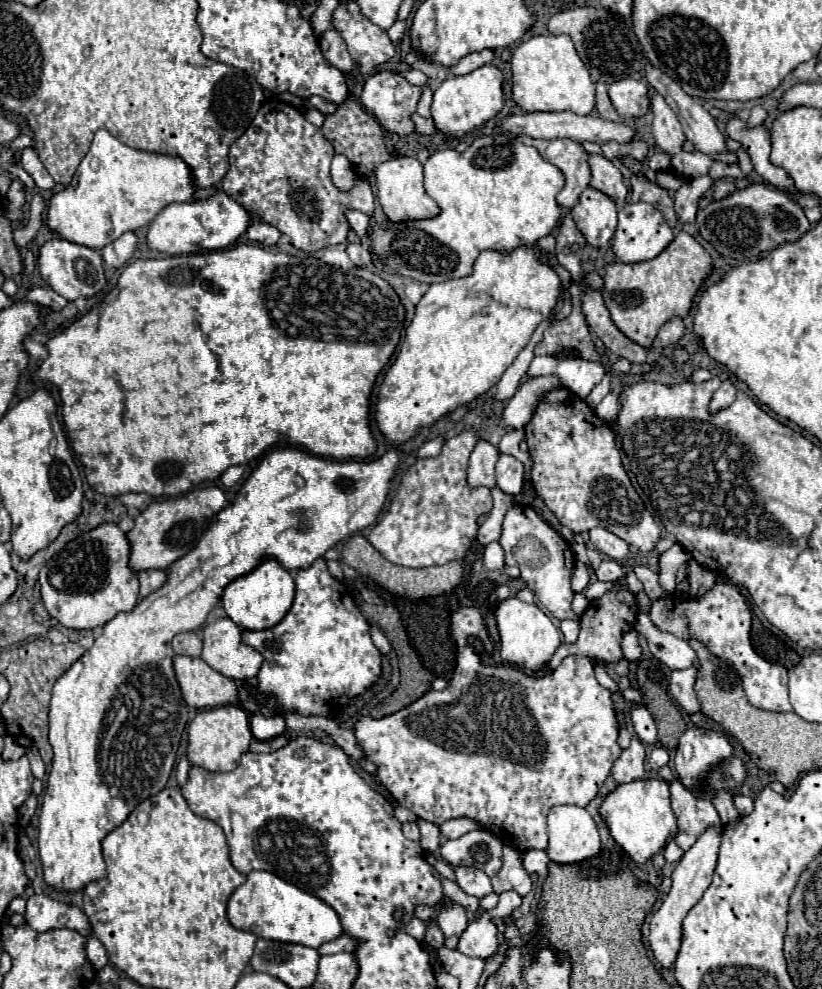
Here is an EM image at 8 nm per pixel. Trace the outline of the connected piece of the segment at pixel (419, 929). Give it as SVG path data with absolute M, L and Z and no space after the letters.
M411 919L409 923L405 923L405 925L401 927L401 931L409 933L409 935L411 935L411 937L415 937L417 941L423 941L423 935L425 935L425 925L423 925L423 921L419 921L419 919Z

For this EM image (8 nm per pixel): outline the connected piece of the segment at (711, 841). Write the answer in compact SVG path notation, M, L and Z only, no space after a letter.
M711 825L703 831L703 835L697 839L697 843L689 851L685 851L683 859L677 863L677 867L671 875L671 879L673 879L671 891L669 891L667 899L663 901L663 905L659 907L659 911L651 919L649 943L651 943L651 949L655 953L655 959L663 967L673 965L679 943L681 943L681 921L691 911L691 907L703 897L705 889L709 887L709 881L713 879L713 871L717 865L717 853L719 853L719 845L721 845L721 835L723 835L723 829L719 825Z

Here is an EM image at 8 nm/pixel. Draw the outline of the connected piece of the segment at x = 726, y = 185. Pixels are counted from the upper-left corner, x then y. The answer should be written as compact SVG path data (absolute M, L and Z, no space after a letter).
M719 179L719 181L715 181L715 185L713 185L713 193L711 193L709 201L721 201L721 199L729 197L733 191L737 191L735 181L729 181L729 179Z

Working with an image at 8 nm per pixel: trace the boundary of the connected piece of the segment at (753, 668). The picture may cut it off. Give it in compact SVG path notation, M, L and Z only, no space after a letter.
M717 583L711 591L707 591L703 597L695 601L677 599L675 595L669 595L661 601L653 601L649 617L661 631L669 631L679 639L697 637L709 647L713 655L733 663L741 675L743 691L753 707L775 711L775 713L791 711L791 705L787 699L787 669L783 665L765 661L753 651L749 641L751 611L735 585Z

